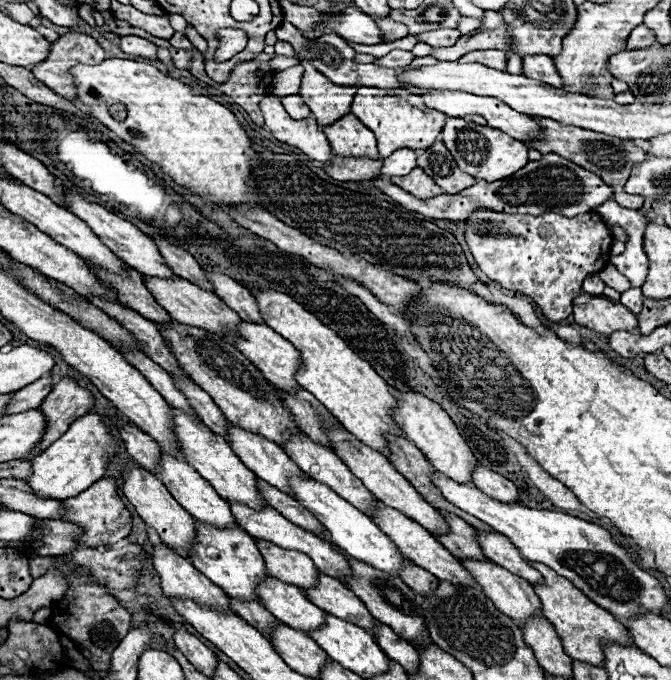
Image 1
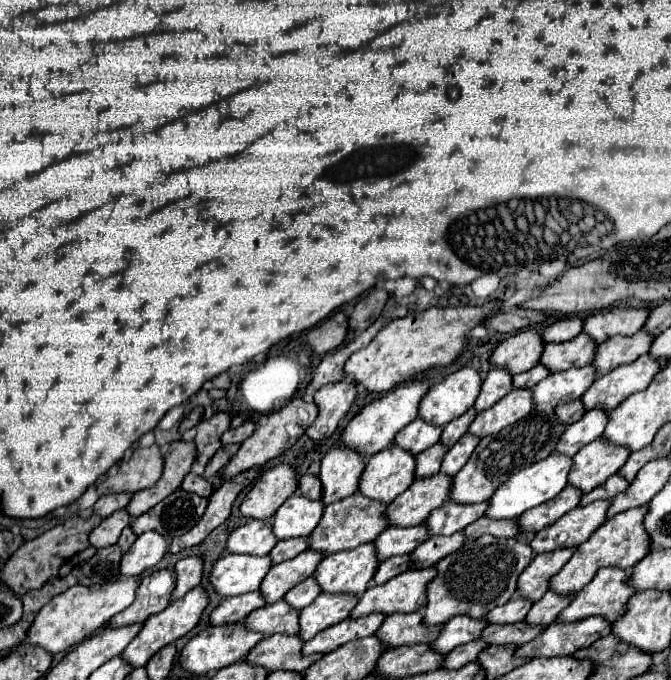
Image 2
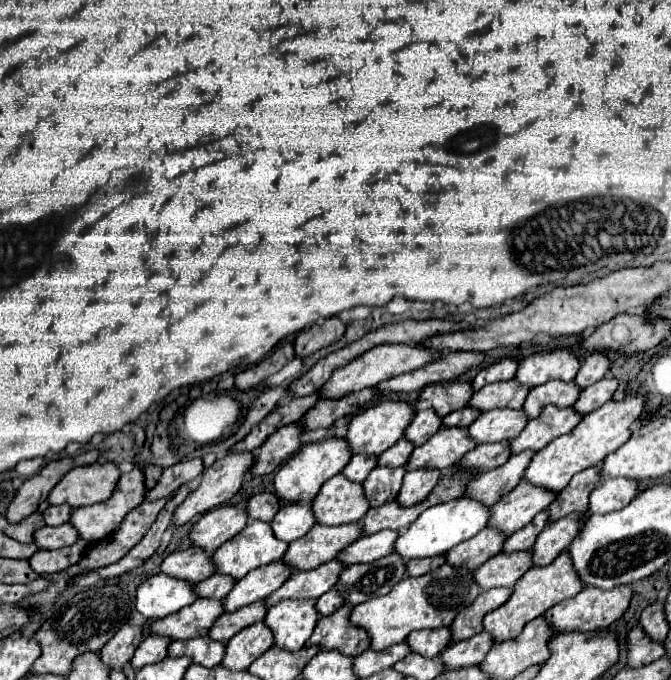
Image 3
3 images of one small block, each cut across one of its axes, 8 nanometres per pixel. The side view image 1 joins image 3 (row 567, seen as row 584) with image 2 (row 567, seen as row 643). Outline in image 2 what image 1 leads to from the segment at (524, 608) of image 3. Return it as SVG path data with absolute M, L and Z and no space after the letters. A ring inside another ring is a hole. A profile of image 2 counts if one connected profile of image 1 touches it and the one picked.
M632 508L626 512L616 514L614 518L606 520L584 544L580 544L576 548L576 552L572 554L572 558L566 562L566 566L554 574L550 578L550 590L562 596L574 596L578 590L582 590L584 584L588 584L596 570L606 568L606 566L616 566L622 570L632 568L640 558L644 558L650 550L648 550L648 538L644 538L644 528L642 528L642 518L644 518L644 510L642 508Z

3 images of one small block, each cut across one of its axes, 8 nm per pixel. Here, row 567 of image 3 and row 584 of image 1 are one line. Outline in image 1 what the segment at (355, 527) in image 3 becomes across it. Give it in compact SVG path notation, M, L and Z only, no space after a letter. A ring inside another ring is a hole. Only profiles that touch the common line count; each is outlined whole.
M260 540L258 548L264 556L264 562L272 578L278 578L280 582L288 582L304 590L316 588L318 570L308 556L296 550L284 550L266 540Z

